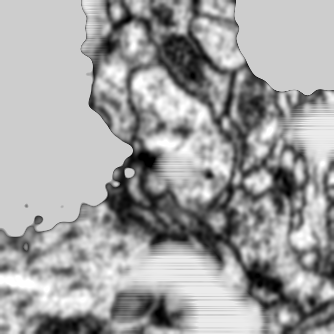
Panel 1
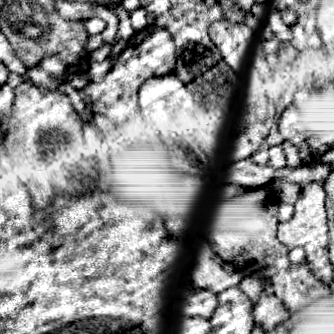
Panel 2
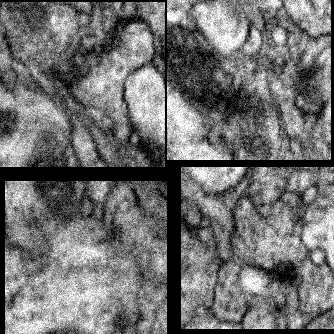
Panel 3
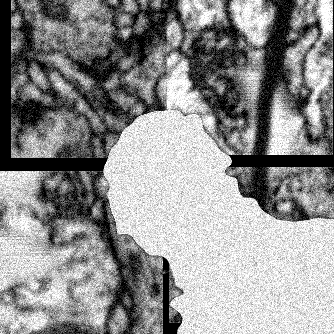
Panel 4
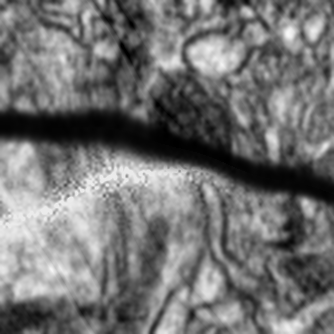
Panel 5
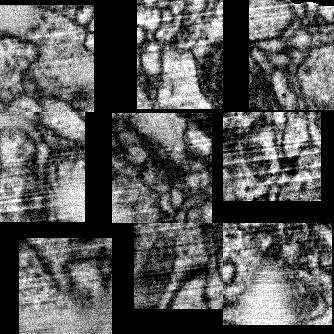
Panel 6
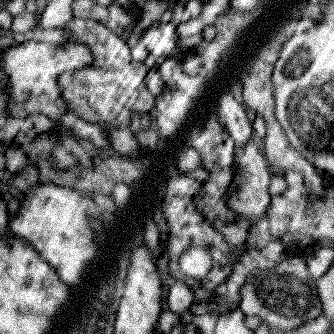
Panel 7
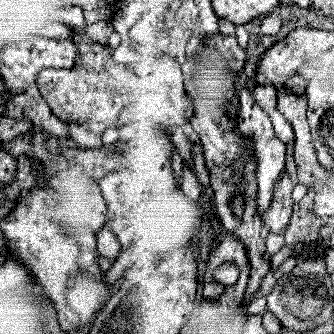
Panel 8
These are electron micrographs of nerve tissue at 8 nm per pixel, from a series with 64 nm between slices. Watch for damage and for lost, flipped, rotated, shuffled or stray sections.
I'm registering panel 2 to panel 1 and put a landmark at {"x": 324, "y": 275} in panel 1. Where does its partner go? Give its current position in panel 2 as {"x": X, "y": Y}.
{"x": 317, "y": 268}

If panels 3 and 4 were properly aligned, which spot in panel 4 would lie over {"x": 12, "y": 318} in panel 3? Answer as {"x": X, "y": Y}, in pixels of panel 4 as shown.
{"x": 16, "y": 309}

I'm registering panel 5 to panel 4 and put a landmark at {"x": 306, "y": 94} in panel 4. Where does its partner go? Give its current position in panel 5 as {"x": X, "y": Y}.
{"x": 311, "y": 155}

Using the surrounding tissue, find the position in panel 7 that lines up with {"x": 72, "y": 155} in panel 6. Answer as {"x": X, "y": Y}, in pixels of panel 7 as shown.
{"x": 127, "y": 174}

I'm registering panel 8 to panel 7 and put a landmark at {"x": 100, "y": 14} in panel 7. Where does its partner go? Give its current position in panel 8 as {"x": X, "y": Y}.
{"x": 75, "y": 9}

